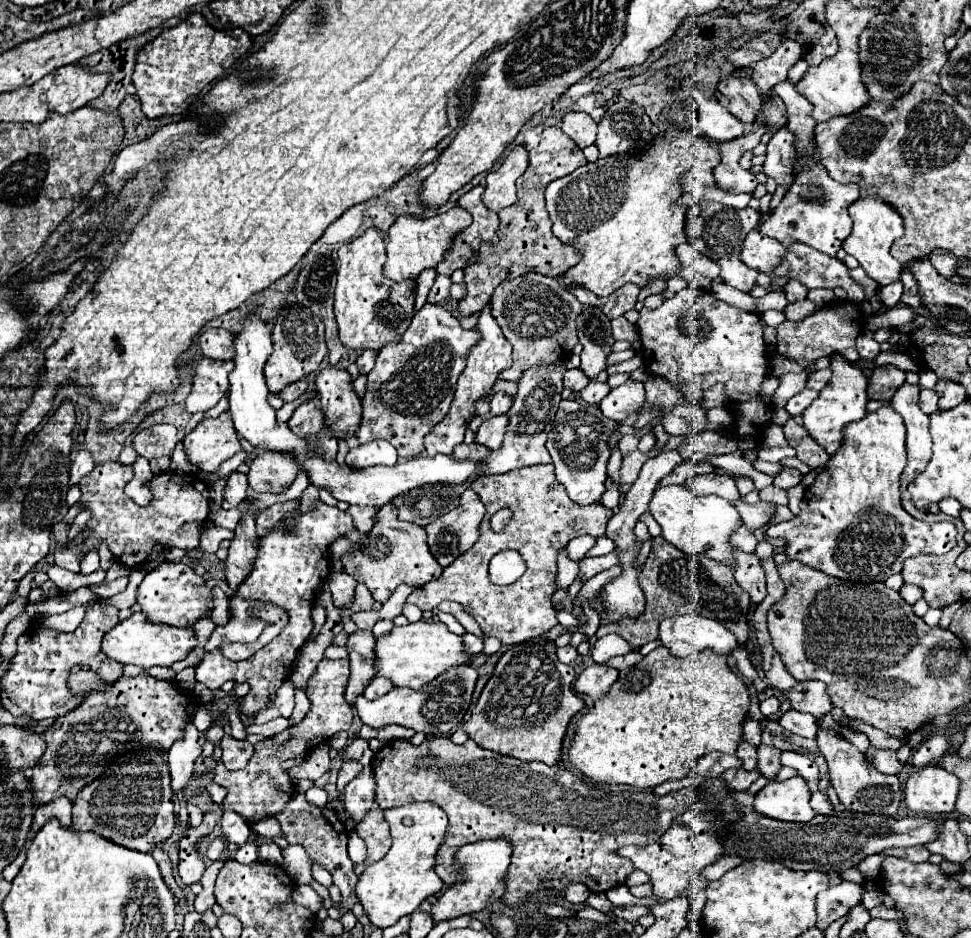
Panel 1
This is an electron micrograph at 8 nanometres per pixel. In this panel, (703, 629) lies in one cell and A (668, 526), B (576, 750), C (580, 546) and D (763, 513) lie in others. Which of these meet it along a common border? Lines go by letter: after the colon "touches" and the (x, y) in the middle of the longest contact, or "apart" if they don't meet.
A: apart
B: touches (692, 655)
C: apart
D: apart

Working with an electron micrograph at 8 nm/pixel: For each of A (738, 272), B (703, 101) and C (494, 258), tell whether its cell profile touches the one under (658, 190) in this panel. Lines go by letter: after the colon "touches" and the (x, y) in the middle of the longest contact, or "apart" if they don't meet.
A: touches (685, 229)
B: touches (711, 139)
C: touches (552, 222)

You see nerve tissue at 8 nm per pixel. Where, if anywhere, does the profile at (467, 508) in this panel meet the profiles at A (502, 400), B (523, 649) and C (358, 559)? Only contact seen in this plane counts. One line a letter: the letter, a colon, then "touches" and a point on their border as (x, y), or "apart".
A: apart
B: apart
C: touches (430, 550)

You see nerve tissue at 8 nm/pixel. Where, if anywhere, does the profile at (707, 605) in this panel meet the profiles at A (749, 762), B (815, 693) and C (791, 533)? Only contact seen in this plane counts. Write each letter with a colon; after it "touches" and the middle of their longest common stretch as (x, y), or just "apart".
A: apart
B: apart
C: apart

